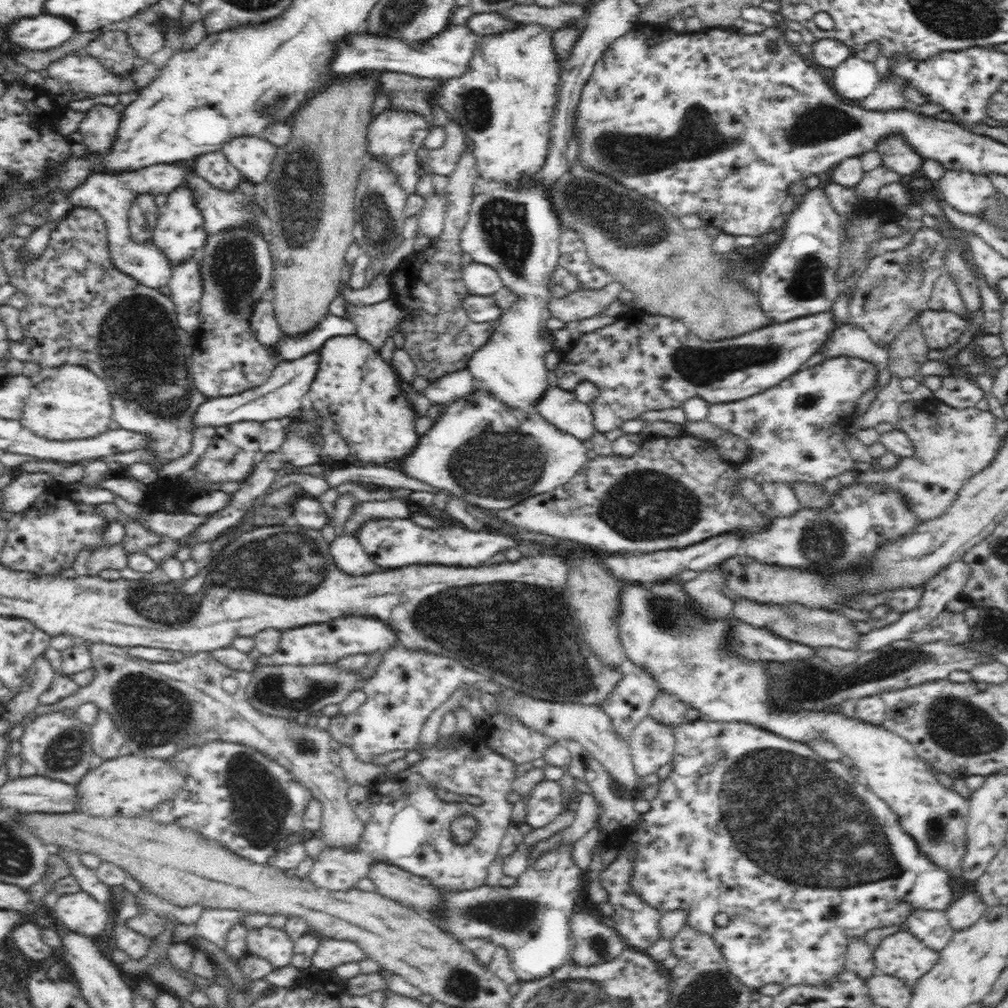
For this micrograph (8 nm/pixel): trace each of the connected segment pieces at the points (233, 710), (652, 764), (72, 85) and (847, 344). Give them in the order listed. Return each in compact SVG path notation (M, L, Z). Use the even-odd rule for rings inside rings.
M66 634L50 636L49 643L51 648L56 648L59 651L81 643L90 651L92 667L96 670L95 677L89 685L81 688L76 695L66 696L55 702L54 706L63 711L76 710L84 702L93 702L113 718L124 737L126 754L168 760L170 756L180 752L184 746L206 744L206 742L214 742L214 740L249 746L252 750L261 752L270 760L283 766L293 775L295 781L309 788L313 798L321 802L322 823L318 834L323 838L325 846L354 848L360 842L366 825L359 820L354 813L354 807L346 799L348 796L346 792L348 792L350 784L344 777L344 771L341 768L334 768L331 764L329 733L317 726L300 725L300 723L290 721L289 718L275 717L256 710L246 698L247 693L245 692L252 681L250 673L232 670L218 662L210 653L187 654L180 662L154 662L130 656L121 646L102 644L101 642L94 644L83 639L77 640L74 636Z
M648 716L634 727L628 739L634 770L640 778L655 773L664 764L672 762L675 749L672 727Z
M70 53L66 55L62 60L54 62L46 68L46 77L50 77L54 80L58 80L61 87L61 94L72 93L77 94L84 92L88 96L106 95L106 94L121 94L130 93L132 91L138 91L144 87L148 87L154 81L155 69L153 65L146 65L135 69L128 75L122 74L120 76L110 73L98 59L94 56L90 56L86 53L76 54Z
M845 323L833 330L829 343L823 350L826 358L836 356L850 356L871 362L879 370L880 381L873 384L879 391L888 384L887 364L890 354L886 348L882 349L872 342L866 330L855 324Z

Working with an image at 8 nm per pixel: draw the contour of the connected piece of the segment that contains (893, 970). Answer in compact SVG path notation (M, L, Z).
M903 930L882 939L873 951L877 972L895 976L911 989L939 959L938 952Z

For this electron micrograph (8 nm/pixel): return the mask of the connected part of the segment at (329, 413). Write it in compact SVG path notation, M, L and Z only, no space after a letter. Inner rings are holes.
M335 336L328 340L318 350L320 355L320 368L316 372L314 382L308 390L308 400L312 402L312 409L316 410L325 423L325 430L336 434L347 444L348 454L352 462L359 464L375 464L386 466L392 464L394 468L398 462L402 462L418 444L420 435L416 433L416 420L418 414L409 400L398 387L398 375L395 369L385 363L379 353L364 339L354 336Z

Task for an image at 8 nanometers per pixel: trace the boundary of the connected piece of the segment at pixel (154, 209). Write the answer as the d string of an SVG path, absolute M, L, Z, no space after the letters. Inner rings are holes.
M141 195L136 198L129 211L131 239L138 244L151 240L158 216L159 207L155 204L154 195Z

